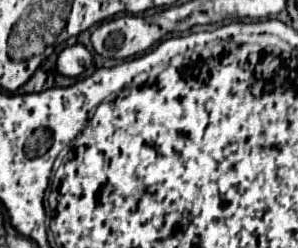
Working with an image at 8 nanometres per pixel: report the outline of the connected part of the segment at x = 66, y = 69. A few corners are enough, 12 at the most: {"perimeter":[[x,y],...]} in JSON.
{"perimeter":[[82,43],[58,55],[62,75],[82,75],[92,65],[92,55]]}

